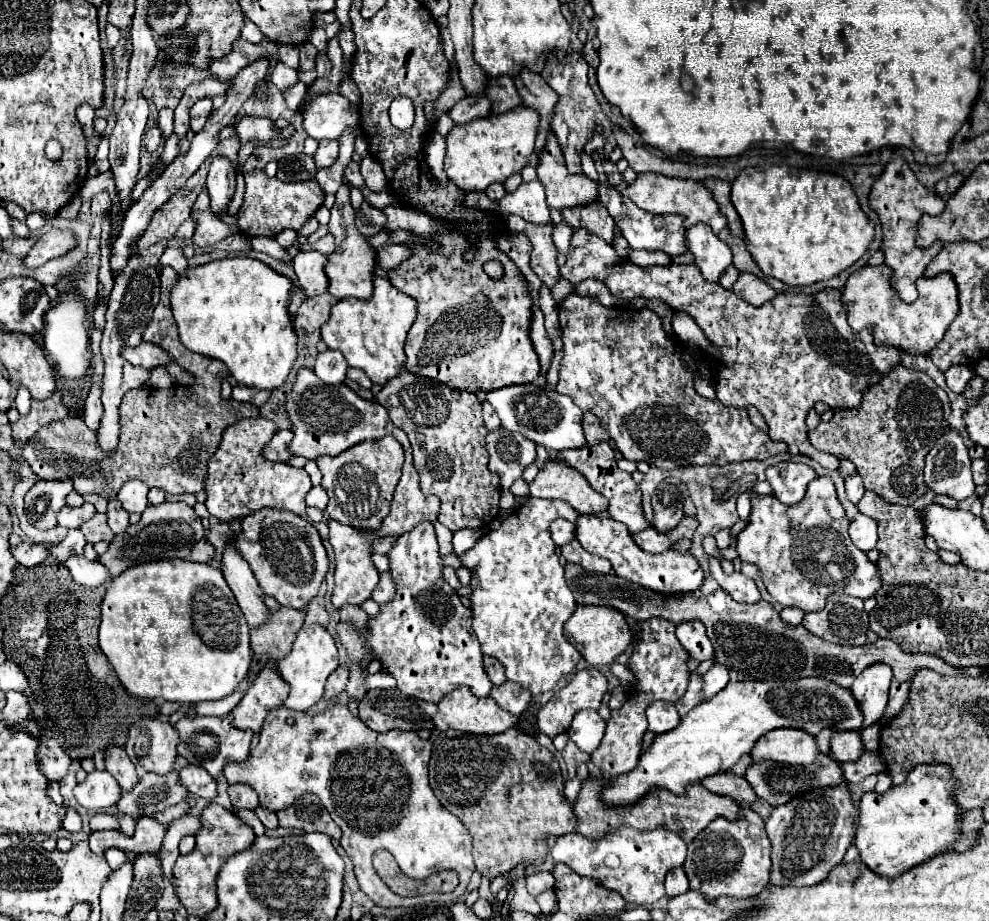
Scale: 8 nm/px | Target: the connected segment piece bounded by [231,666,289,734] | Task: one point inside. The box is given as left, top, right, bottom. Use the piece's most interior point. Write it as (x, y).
(268, 691)

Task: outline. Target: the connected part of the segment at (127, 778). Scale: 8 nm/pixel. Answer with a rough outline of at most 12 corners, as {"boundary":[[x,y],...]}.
{"boundary":[[107,748],[107,772],[123,792],[137,786],[135,764],[123,748]]}

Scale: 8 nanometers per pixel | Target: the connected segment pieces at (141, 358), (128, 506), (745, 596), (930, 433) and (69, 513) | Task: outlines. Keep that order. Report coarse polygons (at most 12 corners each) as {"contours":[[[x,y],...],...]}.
{"contours":[[[157,344],[121,348],[121,356],[139,368],[167,366],[171,360]],[[129,480],[117,492],[121,506],[141,514],[149,486]],[[709,556],[709,570],[735,602],[759,602],[755,582],[741,572],[727,576],[717,558]],[[895,366],[809,432],[865,488],[911,506],[951,406]],[[89,502],[61,508],[59,526],[79,528],[95,514]]]}

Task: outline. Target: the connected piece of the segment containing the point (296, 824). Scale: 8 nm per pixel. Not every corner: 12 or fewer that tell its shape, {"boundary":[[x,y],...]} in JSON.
{"boundary":[[313,794],[299,796],[279,810],[279,826],[323,832],[333,840],[325,806]]}

